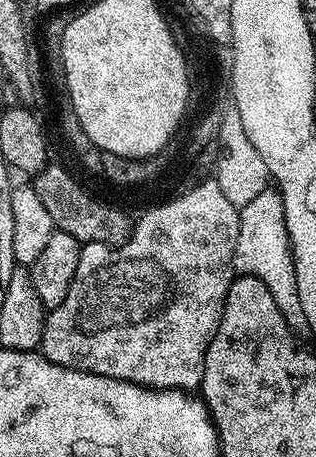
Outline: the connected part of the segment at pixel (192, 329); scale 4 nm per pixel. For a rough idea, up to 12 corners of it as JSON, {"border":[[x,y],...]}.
{"border":[[216,181],[84,244],[40,354],[193,393],[235,278]]}

